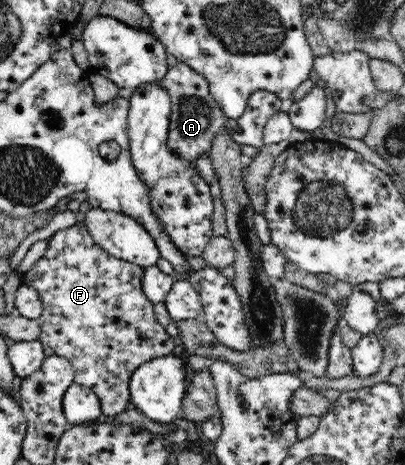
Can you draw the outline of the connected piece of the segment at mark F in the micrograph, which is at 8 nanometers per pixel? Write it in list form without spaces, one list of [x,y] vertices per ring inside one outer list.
[[[77,221],[70,227],[65,227],[60,231],[56,231],[56,234],[52,235],[48,241],[48,248],[45,255],[36,265],[34,265],[34,267],[32,267],[32,269],[30,269],[30,271],[28,271],[28,273],[22,276],[22,283],[27,287],[32,287],[32,289],[39,294],[44,307],[42,316],[38,319],[41,329],[39,340],[42,344],[51,347],[56,355],[68,359],[74,368],[74,383],[86,387],[98,396],[102,414],[116,416],[118,413],[122,413],[122,411],[126,409],[126,405],[131,402],[129,386],[134,370],[138,369],[142,363],[150,361],[150,359],[173,354],[174,349],[176,349],[176,343],[172,339],[173,337],[166,332],[166,328],[156,320],[152,301],[144,294],[142,288],[144,268],[140,265],[135,265],[134,263],[129,263],[128,261],[123,261],[122,259],[117,259],[116,257],[109,255],[98,243],[95,243],[95,240],[91,237],[91,234],[86,227],[85,221]]]

